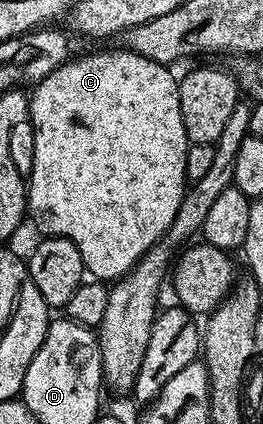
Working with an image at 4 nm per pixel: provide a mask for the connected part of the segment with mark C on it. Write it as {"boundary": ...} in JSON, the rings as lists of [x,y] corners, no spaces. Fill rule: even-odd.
{"boundary":[[[121,47],[115,56],[111,52],[91,52],[88,56],[72,58],[53,74],[49,74],[42,82],[34,85],[30,93],[31,114],[35,124],[35,143],[31,148],[35,151],[35,169],[26,181],[27,216],[35,216],[35,224],[43,231],[44,237],[63,236],[73,246],[79,244],[127,244],[127,264],[130,268],[150,250],[169,230],[173,218],[177,218],[177,210],[181,210],[183,195],[187,192],[189,181],[185,174],[185,158],[189,141],[185,134],[185,122],[181,118],[181,102],[179,101],[179,80],[171,73],[172,69],[165,64],[146,60],[139,52]]]}

